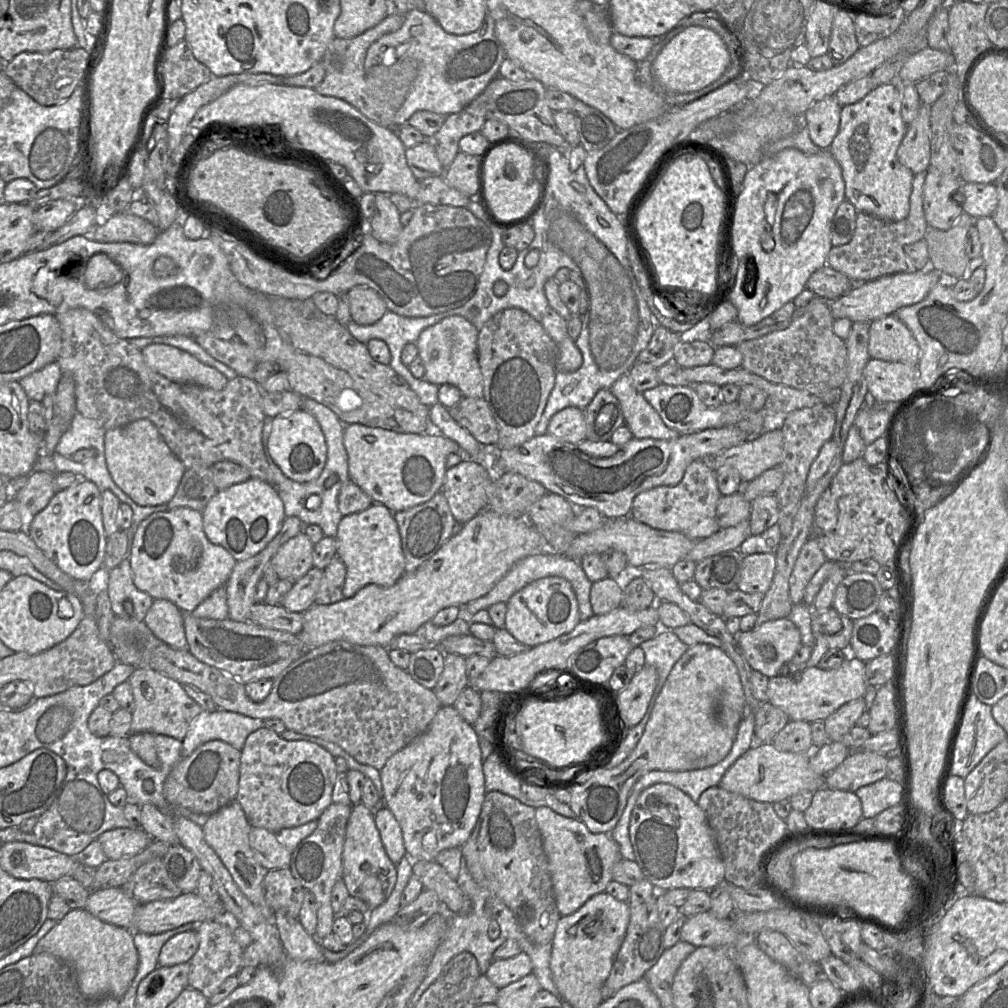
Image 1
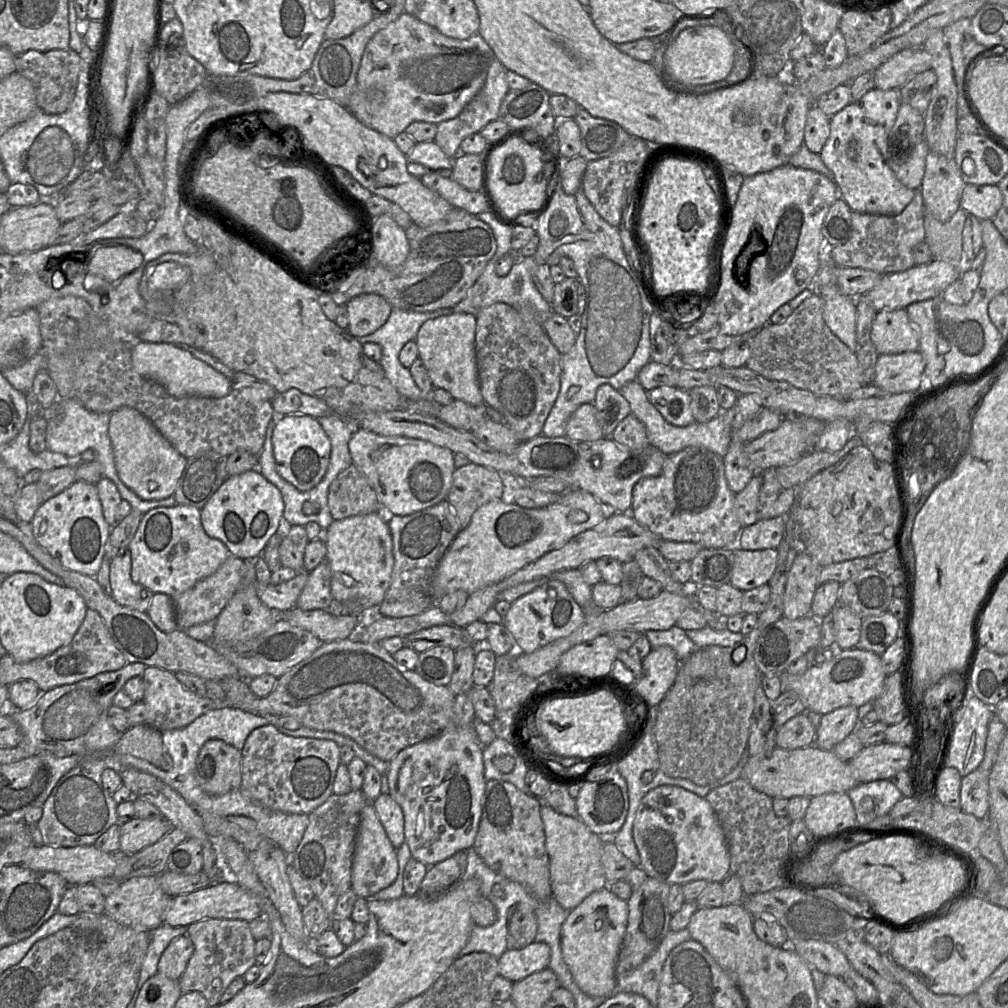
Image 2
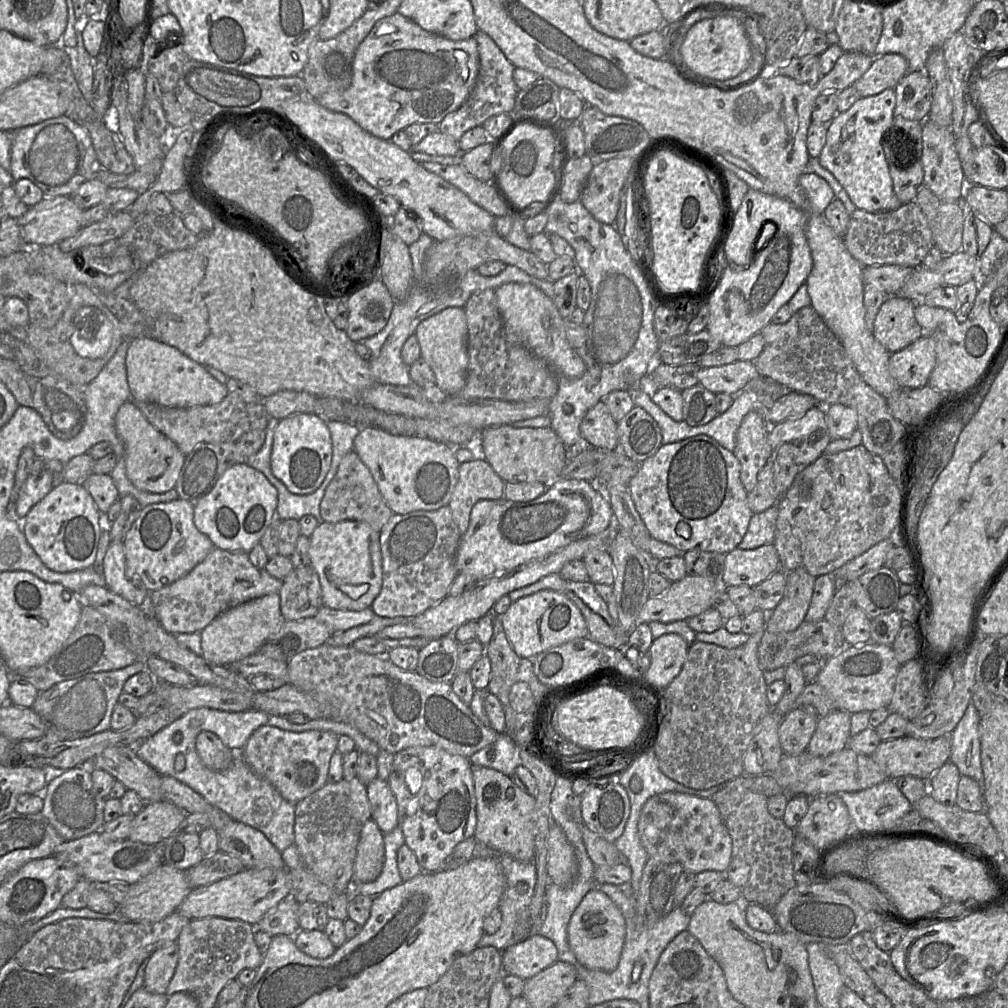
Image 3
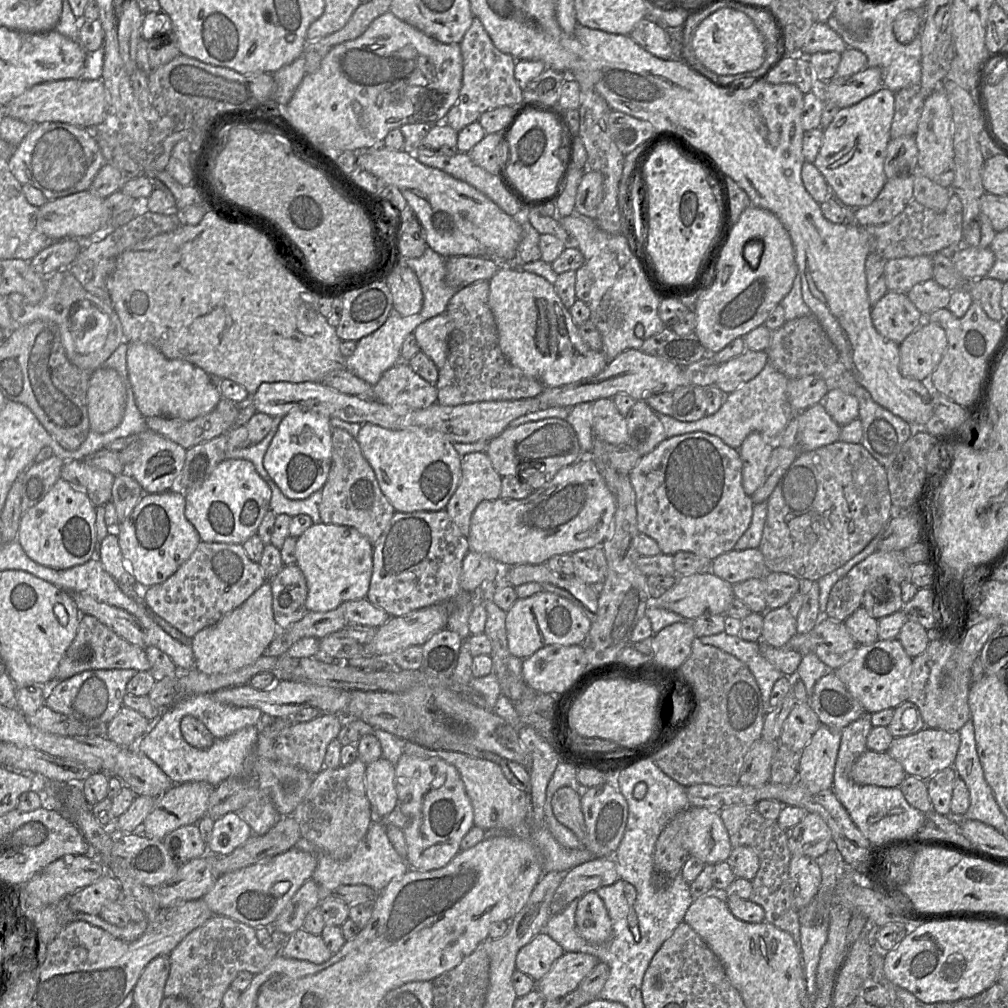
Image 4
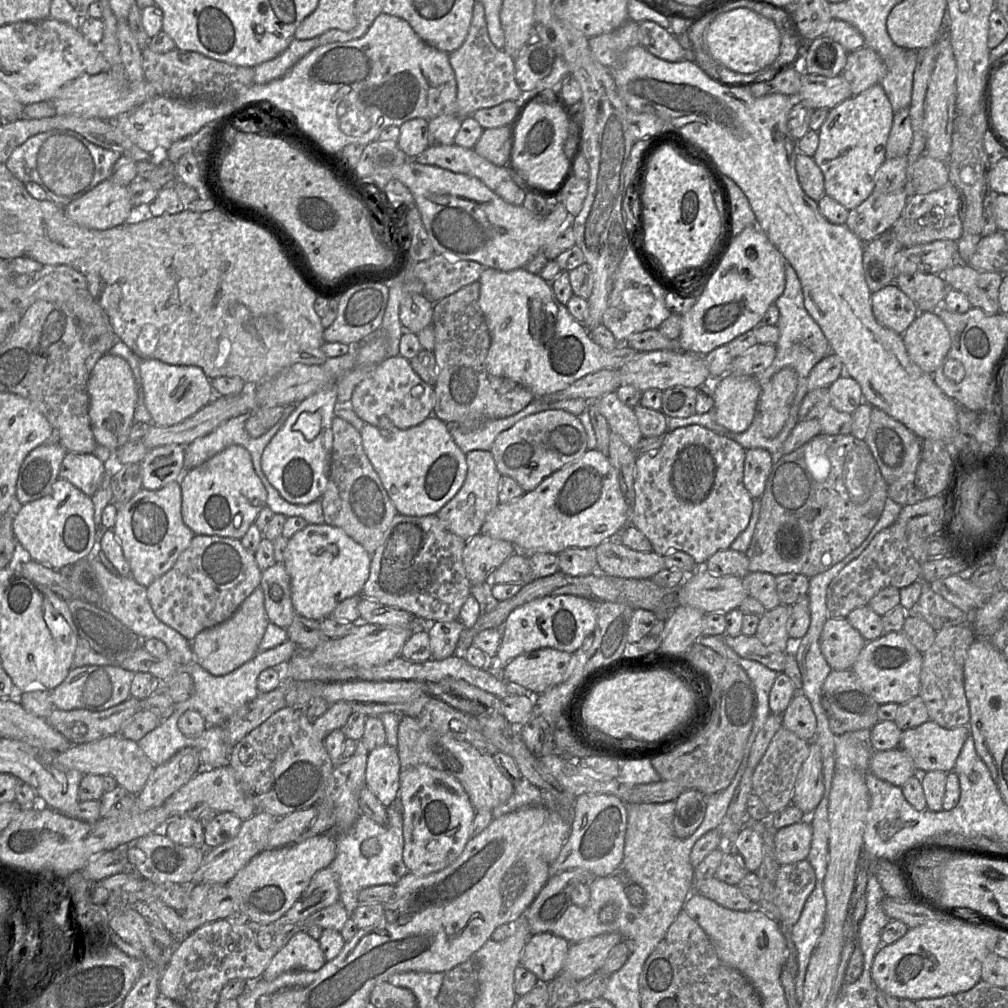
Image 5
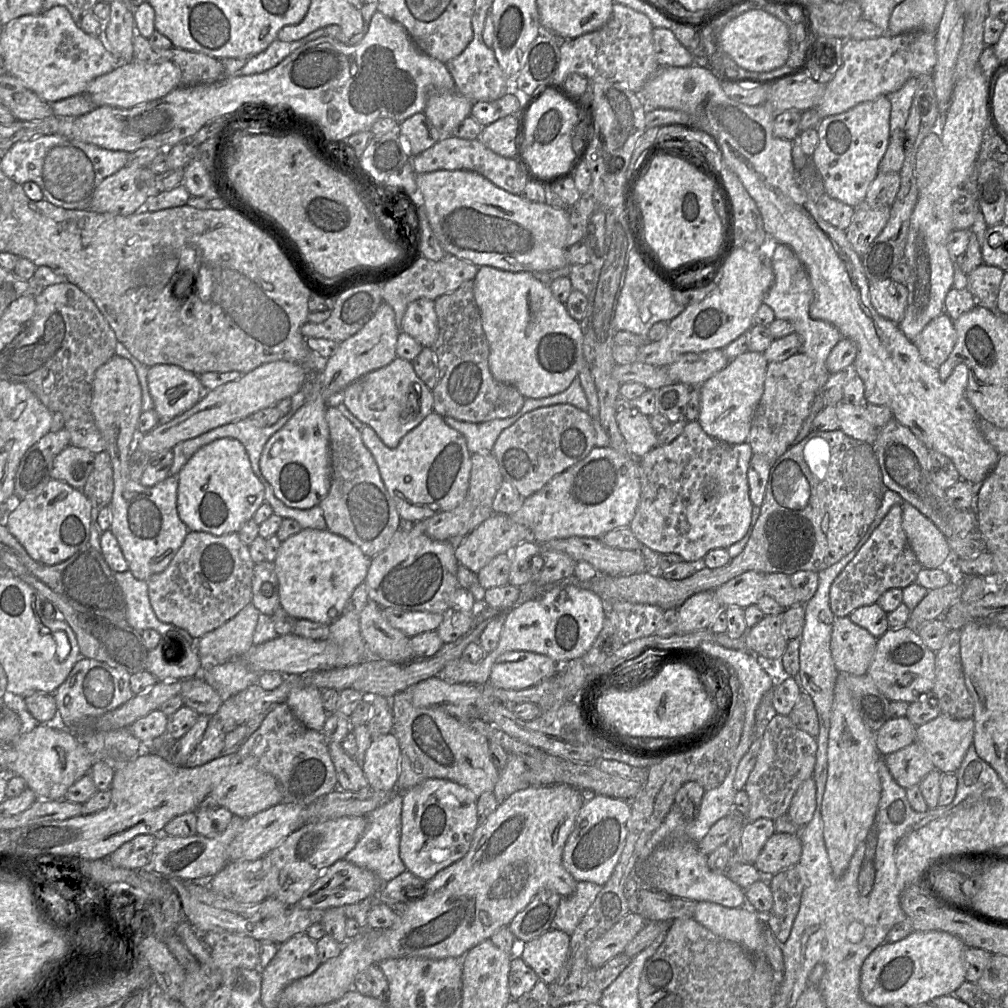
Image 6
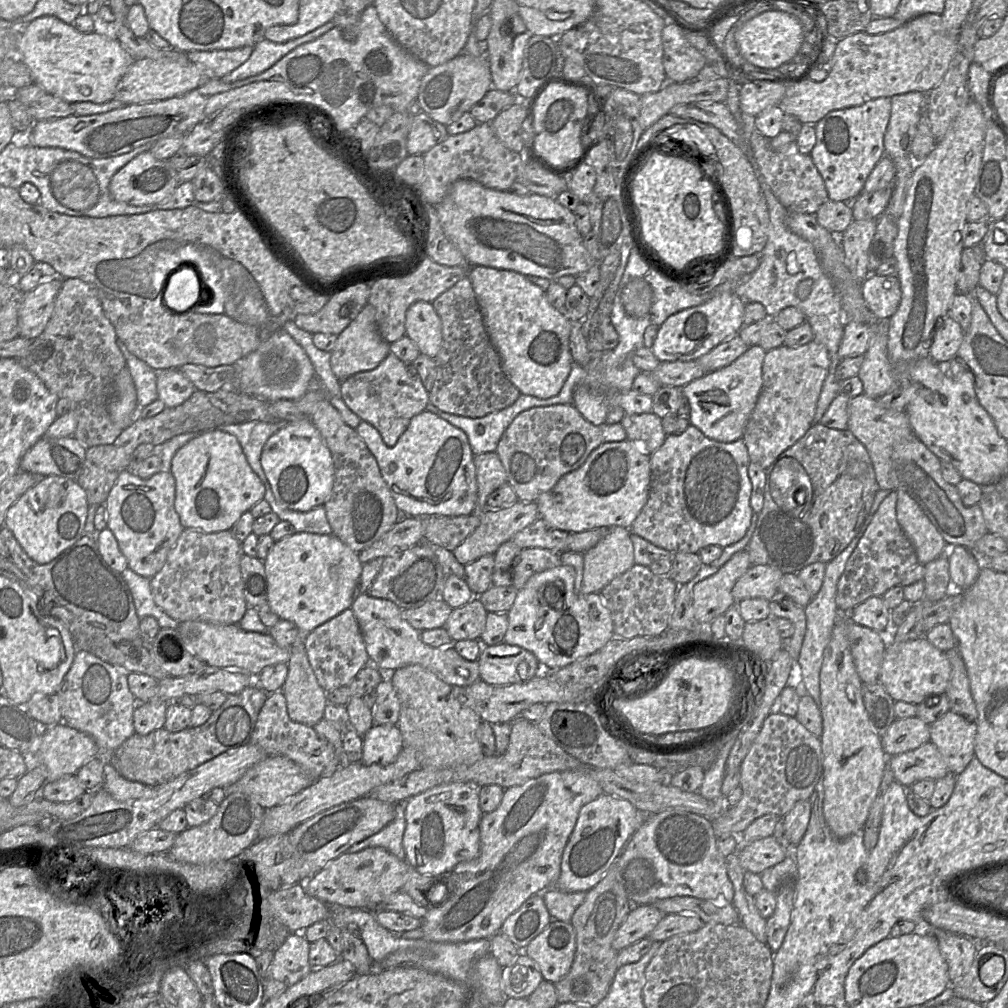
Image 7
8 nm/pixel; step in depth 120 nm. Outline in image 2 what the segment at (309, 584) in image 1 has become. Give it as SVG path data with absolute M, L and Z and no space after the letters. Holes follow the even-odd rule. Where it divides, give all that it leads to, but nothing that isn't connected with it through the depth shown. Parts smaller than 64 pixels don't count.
M306 571L283 583L273 585L257 584L257 594L260 600L276 613L285 613L296 607L297 600L308 579Z

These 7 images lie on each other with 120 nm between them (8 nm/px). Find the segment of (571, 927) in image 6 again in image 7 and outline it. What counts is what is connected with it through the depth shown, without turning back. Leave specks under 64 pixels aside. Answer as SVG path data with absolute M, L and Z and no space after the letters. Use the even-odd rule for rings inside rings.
M549 888L542 894L545 905L552 920L570 922L576 909L584 902L586 892L565 892L557 888Z

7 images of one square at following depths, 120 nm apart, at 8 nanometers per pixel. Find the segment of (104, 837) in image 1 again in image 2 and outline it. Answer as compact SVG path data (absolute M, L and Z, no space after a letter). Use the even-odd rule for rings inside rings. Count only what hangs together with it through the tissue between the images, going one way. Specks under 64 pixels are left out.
M163 816L146 819L136 817L119 825L119 851L124 854L133 854L154 844L172 828Z

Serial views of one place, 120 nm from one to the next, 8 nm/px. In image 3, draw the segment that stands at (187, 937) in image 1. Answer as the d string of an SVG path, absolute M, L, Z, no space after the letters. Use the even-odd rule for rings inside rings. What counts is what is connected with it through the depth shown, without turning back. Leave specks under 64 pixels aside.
M176 942L155 950L147 961L143 987L152 993L165 994L178 962Z

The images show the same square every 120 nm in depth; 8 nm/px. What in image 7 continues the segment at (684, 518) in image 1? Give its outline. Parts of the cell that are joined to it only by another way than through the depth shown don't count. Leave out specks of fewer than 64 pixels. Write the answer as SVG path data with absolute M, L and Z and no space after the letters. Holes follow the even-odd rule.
M691 424L681 434L667 435L662 446L650 454L648 500L630 532L673 554L699 553L708 545L724 548L738 542L746 534L753 514L750 506L752 483L748 474L750 462L742 438L729 443L719 442L708 438Z

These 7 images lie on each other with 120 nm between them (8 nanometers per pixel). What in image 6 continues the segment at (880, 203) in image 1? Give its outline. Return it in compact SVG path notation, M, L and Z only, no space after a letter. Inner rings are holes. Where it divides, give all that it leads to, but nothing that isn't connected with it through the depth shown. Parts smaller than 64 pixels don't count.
M879 96L820 121L817 126L818 144L810 158L822 177L824 191L828 196L855 209L863 204L889 144L890 113L889 99Z

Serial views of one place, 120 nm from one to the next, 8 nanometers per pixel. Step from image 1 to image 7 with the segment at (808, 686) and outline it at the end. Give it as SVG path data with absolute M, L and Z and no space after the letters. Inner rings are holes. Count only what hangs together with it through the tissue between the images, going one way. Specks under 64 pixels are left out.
M888 635L879 682L895 701L918 705L931 695L943 694L948 686L950 674L951 666L946 653L931 644L925 636L894 643Z

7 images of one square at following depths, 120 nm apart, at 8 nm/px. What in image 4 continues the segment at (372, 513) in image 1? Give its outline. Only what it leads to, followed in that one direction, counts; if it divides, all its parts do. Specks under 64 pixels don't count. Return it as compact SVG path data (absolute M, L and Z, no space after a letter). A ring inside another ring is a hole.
M312 524L296 539L296 565L303 572L308 589L308 612L327 612L342 603L367 597L373 571L373 549L367 538L355 528L325 524Z

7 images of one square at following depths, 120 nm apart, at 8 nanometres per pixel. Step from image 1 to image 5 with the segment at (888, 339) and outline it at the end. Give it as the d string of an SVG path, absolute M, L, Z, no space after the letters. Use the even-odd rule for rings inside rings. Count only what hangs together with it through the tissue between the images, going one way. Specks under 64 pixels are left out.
M895 283L872 293L871 306L878 323L900 335L903 335L919 313L915 302Z

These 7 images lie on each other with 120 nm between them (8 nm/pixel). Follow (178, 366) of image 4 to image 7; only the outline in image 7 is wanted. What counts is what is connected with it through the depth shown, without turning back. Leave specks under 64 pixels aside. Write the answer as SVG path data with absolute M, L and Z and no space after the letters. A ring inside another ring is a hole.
M178 369L158 371L157 392L166 407L175 407L185 402L197 389Z

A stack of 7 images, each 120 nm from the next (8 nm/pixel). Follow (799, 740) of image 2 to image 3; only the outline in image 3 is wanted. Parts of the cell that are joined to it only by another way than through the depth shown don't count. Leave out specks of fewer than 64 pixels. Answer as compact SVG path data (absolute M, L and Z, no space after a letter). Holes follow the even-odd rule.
M800 707L784 715L779 726L779 741L784 755L797 756L805 752L817 722Z

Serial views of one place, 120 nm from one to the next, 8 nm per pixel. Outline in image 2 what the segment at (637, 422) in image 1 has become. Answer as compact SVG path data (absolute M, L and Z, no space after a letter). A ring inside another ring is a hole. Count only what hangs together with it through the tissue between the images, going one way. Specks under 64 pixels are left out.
M632 381L618 390L628 401L633 414L641 421L647 431L649 445L658 448L666 456L680 452L688 447L703 447L722 458L728 452L732 439L732 422L734 419L734 407L727 411L721 411L716 417L705 423L693 423L689 426L678 427L667 422L661 413L654 407L648 398L646 391L638 381Z

